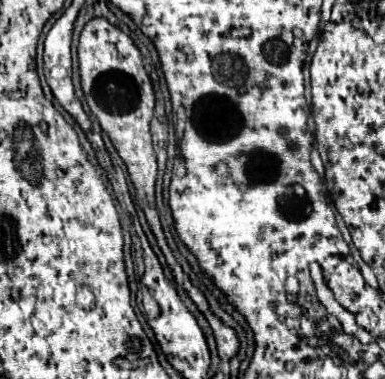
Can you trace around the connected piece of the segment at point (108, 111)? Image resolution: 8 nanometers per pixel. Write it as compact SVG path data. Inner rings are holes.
M96 17L90 19L82 33L80 33L80 43L78 43L78 63L80 63L80 83L82 83L82 91L86 97L86 103L92 111L92 115L98 119L100 127L104 133L108 133L112 145L116 147L118 155L122 157L122 161L128 167L128 175L134 189L136 189L136 203L144 209L144 215L148 219L148 225L152 227L152 233L158 241L158 247L162 249L166 263L170 265L176 283L188 293L188 297L194 301L194 305L198 307L198 311L206 317L206 321L212 327L212 333L216 337L216 347L218 347L218 357L220 359L232 359L238 353L238 337L236 333L226 327L216 315L212 315L206 297L190 283L190 279L186 277L186 273L182 271L182 267L176 263L162 227L160 227L160 219L158 219L158 211L154 209L154 181L156 181L156 155L152 149L152 139L150 139L150 119L154 113L154 89L150 83L148 73L144 71L142 65L142 55L138 51L138 47L134 45L134 41L122 33L118 27L110 25L104 17Z

